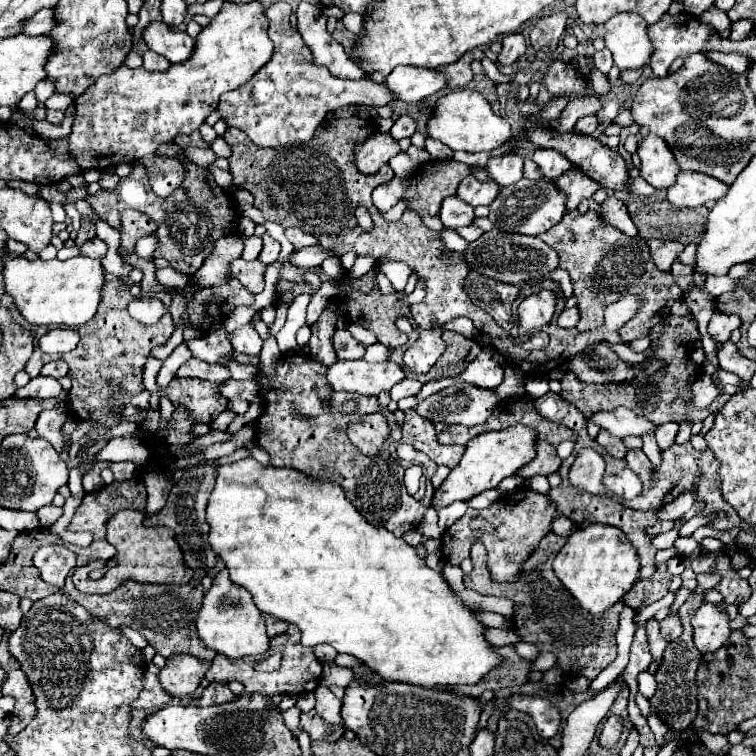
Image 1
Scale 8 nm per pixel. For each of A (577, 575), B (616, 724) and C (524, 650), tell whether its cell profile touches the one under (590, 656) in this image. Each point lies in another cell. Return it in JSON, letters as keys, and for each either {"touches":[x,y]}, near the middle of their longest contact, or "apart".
{"A":{"touches":[570,592]},"B":"apart","C":{"touches":[532,643]}}

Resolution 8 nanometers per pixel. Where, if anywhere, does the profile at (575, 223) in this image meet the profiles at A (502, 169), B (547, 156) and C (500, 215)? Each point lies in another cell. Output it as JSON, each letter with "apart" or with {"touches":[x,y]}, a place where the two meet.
{"A":"apart","B":"apart","C":{"touches":[554,224]}}

